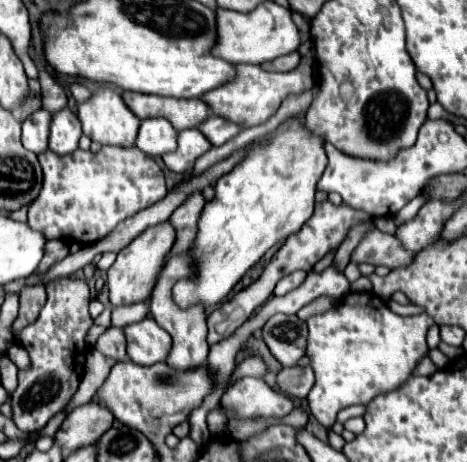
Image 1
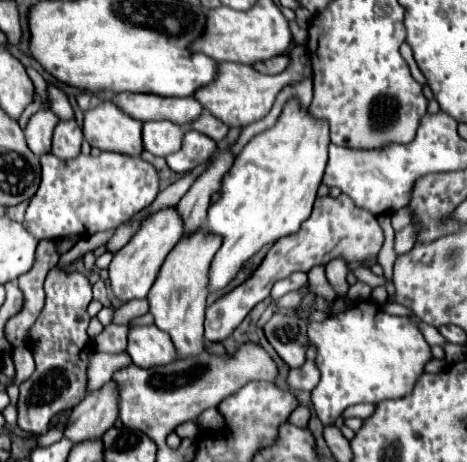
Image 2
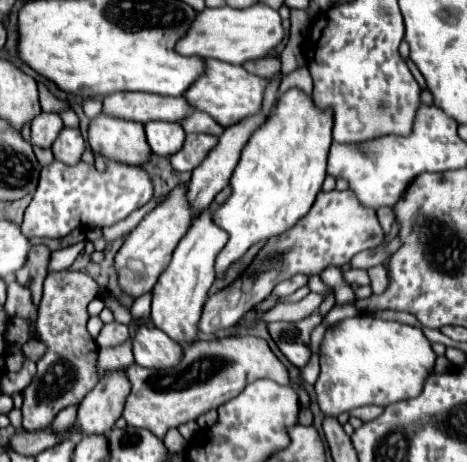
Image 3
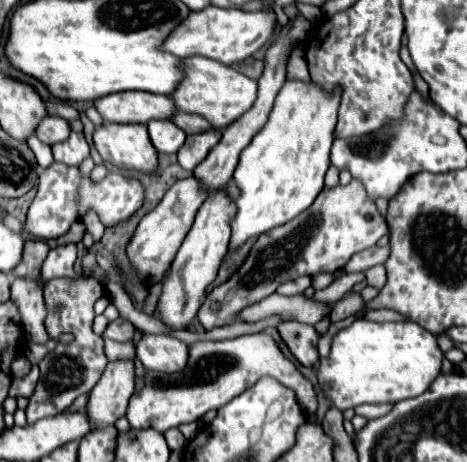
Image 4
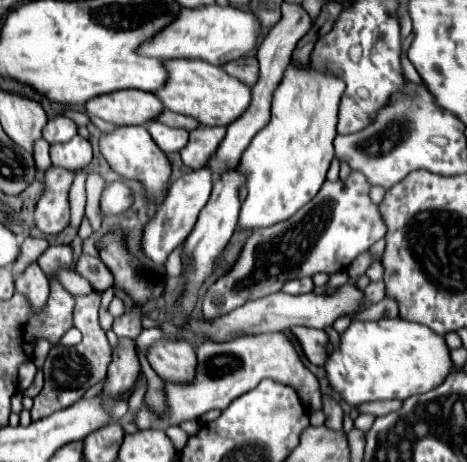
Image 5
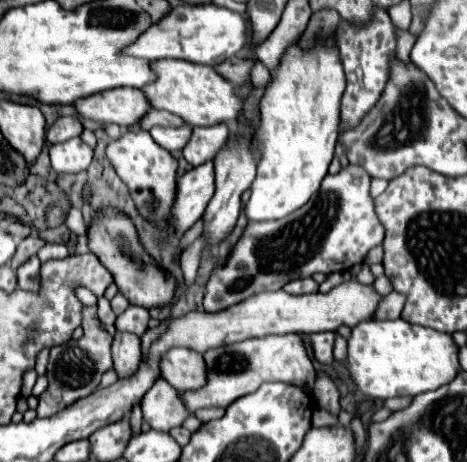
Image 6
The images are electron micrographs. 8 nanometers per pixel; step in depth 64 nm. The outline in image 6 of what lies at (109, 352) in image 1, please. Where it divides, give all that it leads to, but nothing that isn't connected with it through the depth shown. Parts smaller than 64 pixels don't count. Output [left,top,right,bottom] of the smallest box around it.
[116,306,150,336]

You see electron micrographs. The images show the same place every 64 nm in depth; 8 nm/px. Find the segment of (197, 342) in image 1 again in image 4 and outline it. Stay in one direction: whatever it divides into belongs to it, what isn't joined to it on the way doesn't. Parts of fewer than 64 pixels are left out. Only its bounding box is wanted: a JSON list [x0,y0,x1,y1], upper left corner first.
[158,188,236,328]

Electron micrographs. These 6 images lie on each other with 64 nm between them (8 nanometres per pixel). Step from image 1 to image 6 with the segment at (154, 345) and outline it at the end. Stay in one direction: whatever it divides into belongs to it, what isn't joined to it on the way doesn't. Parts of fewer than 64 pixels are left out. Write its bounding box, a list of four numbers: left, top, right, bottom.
[160,348,206,392]

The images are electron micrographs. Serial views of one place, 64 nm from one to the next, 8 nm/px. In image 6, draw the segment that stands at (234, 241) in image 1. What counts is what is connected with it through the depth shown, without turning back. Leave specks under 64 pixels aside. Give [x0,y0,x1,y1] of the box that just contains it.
[244,38,346,222]

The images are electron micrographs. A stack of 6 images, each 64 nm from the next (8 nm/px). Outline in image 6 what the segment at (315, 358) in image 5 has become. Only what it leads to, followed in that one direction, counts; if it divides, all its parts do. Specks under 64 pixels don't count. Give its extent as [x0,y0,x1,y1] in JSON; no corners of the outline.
[312,332,336,364]

